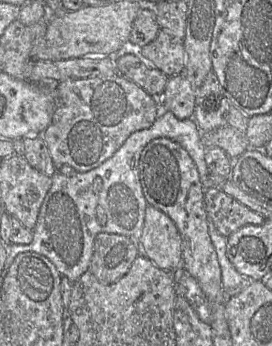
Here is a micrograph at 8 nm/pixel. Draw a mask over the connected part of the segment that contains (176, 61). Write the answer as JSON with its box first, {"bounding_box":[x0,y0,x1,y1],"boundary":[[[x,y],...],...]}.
{"bounding_box":[140,30,186,77],"boundary":[[[160,30],[156,38],[140,51],[140,57],[168,77],[184,72],[186,53],[183,40]]]}

